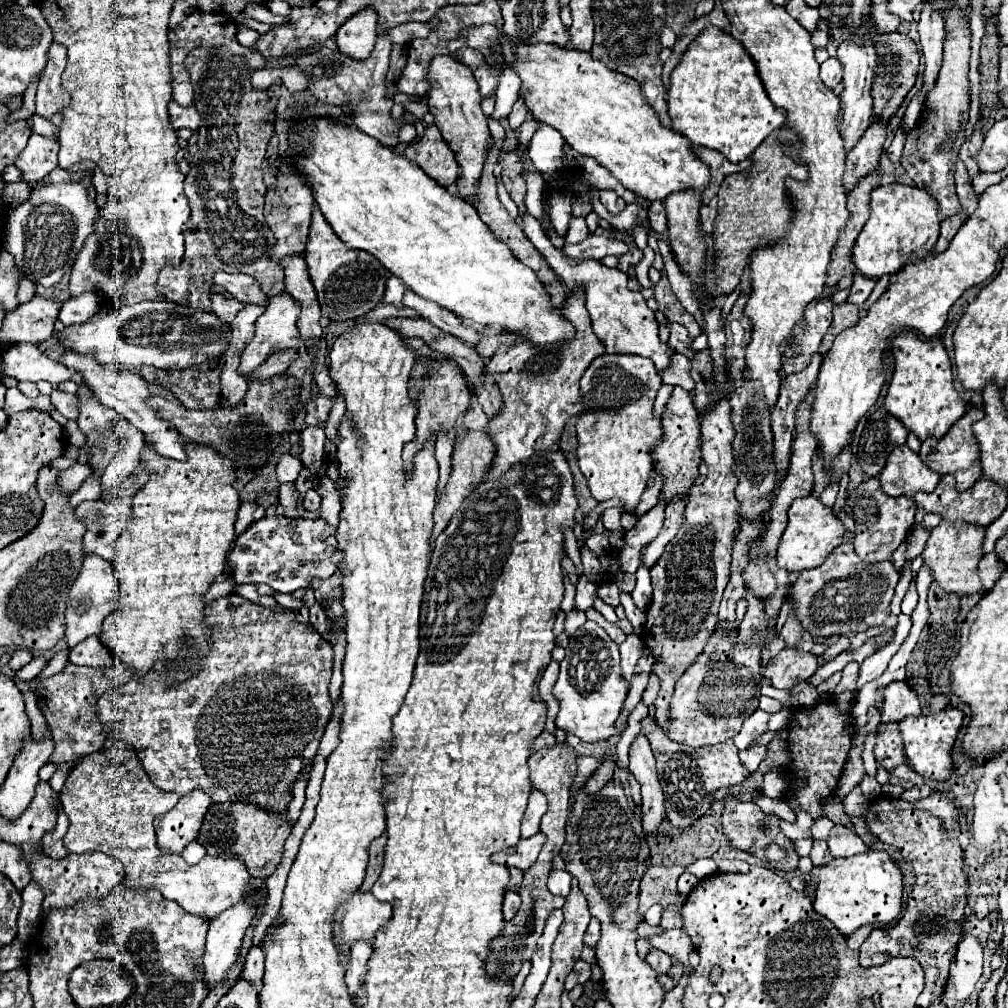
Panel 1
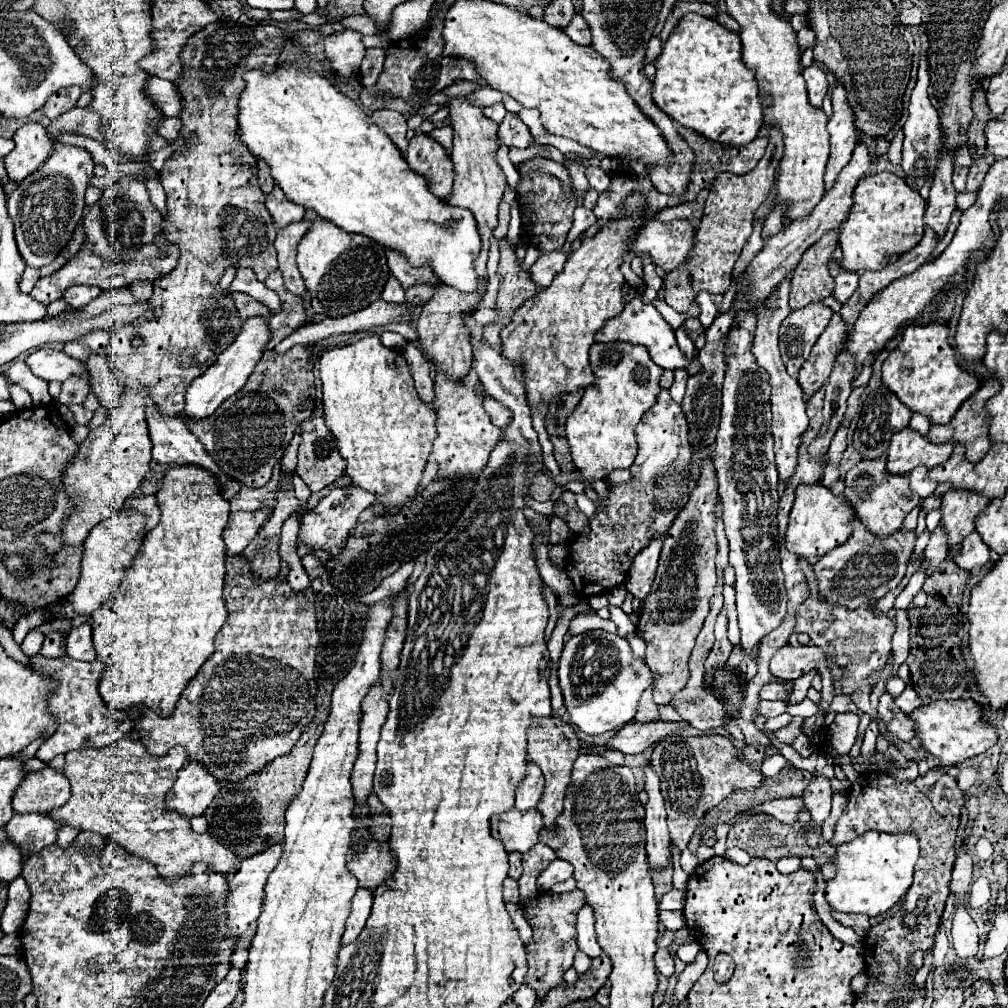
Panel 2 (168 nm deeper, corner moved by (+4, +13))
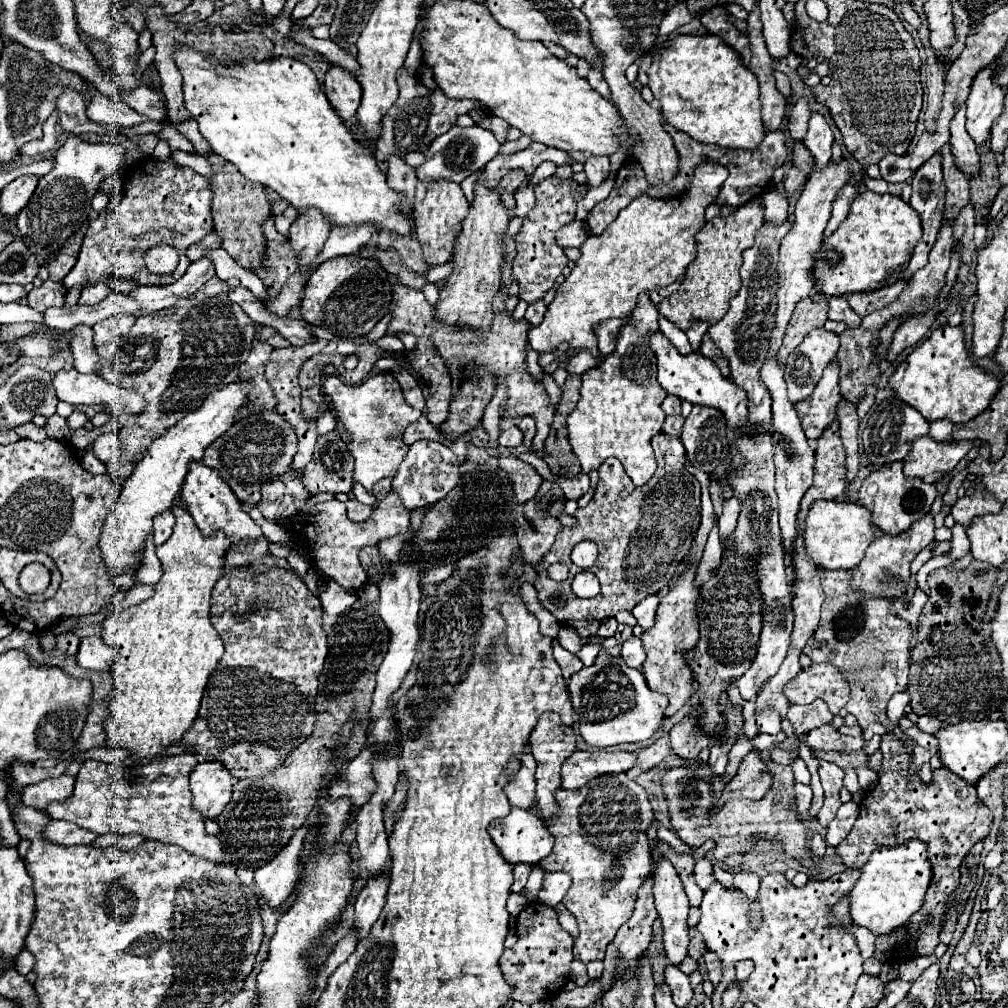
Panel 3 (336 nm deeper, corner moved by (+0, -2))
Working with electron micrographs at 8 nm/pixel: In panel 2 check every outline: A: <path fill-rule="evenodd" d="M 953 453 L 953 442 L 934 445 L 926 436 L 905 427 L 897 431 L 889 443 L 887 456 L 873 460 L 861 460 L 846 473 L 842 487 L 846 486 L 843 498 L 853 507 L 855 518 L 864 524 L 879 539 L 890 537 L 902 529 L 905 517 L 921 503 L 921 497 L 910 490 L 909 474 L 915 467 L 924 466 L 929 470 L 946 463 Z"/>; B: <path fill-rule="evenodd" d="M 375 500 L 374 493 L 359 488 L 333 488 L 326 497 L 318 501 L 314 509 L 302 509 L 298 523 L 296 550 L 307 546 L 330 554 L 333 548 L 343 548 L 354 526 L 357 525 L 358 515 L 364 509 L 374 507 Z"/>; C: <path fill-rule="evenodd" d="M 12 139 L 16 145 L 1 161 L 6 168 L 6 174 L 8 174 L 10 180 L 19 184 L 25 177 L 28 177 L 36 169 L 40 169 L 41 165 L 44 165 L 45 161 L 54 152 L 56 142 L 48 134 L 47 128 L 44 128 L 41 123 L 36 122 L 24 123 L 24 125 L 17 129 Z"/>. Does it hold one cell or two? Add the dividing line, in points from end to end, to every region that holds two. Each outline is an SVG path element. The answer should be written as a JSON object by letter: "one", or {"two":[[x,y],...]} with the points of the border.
{"A":{"two":[[887,456],[885,469],[890,474],[908,474]]},"B":"one","C":"one"}

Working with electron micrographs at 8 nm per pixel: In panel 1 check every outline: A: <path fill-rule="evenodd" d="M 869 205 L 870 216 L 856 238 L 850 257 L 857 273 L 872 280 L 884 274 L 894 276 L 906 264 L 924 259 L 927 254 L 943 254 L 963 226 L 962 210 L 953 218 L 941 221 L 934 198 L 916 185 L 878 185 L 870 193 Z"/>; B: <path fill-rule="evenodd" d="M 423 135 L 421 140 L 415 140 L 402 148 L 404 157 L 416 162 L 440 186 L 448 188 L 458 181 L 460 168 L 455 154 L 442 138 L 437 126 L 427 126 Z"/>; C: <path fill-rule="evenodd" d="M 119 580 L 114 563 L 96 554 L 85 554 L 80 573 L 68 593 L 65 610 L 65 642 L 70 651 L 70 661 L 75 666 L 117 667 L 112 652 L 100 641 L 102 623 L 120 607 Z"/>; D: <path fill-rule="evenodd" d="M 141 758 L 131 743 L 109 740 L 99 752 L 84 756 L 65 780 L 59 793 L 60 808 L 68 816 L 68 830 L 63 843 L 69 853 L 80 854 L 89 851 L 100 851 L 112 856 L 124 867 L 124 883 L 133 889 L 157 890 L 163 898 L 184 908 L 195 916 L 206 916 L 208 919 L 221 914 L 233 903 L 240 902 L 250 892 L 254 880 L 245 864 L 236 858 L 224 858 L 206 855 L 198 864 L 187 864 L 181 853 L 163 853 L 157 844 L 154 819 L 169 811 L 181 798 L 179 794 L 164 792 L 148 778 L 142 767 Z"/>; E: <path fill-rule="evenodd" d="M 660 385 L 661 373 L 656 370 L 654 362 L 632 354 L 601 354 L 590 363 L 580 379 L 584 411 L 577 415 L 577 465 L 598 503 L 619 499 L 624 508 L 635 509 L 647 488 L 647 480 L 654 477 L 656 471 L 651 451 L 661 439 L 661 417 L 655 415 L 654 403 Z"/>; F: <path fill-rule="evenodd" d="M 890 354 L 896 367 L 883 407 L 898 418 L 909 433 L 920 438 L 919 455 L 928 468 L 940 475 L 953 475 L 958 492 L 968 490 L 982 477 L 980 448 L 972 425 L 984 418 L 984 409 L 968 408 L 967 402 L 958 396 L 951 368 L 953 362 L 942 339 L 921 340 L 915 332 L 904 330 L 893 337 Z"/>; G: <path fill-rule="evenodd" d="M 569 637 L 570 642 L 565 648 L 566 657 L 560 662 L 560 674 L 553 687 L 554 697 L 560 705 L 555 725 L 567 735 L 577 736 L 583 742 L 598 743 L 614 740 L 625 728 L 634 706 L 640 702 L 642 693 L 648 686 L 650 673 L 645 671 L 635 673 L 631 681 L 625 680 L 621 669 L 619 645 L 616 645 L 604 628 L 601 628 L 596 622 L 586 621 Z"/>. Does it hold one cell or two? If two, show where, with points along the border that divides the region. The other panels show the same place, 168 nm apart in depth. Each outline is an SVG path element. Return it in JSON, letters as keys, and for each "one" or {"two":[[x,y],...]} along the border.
{"A":{"two":[[941,221],[939,233],[931,252]]},"B":"one","C":{"two":[[98,637],[96,635],[88,636],[70,648]]},"D":"one","E":"one","F":{"two":[[968,408],[941,437],[928,436],[922,441]]},"G":{"two":[[629,681],[628,690],[623,702],[624,707],[616,720],[616,726],[620,730]]}}

